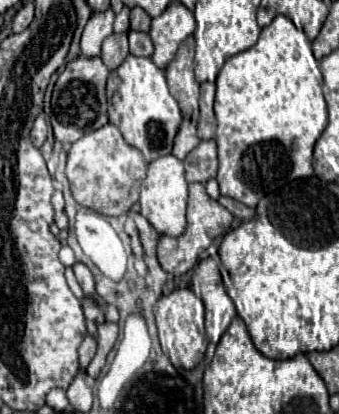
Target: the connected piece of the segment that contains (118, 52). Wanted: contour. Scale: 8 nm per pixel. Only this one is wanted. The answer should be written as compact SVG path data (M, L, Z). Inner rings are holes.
M114 33L104 39L102 43L102 61L108 69L116 69L126 57L128 57L128 35L126 33Z

